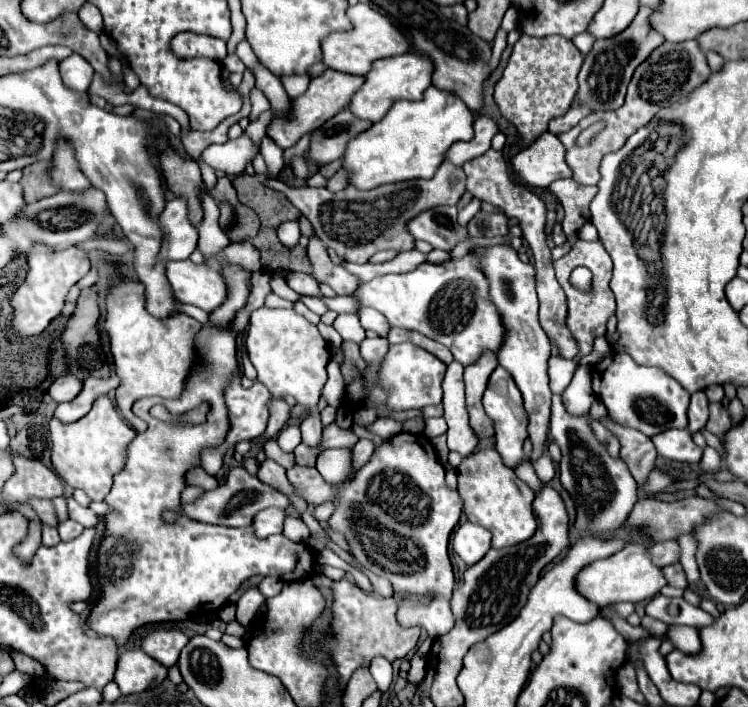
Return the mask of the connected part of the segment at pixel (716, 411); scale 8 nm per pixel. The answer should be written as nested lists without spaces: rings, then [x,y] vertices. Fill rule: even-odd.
[[[710,403],[710,419],[706,423],[706,431],[718,437],[724,437],[724,433],[728,433],[730,427],[732,427],[732,421],[728,411],[720,403]]]

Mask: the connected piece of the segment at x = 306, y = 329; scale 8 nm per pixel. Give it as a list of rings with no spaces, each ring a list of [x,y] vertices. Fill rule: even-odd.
[[[262,305],[250,315],[250,329],[246,339],[248,355],[258,371],[258,381],[276,397],[284,399],[292,395],[300,405],[310,409],[302,421],[302,443],[308,447],[320,447],[320,415],[316,411],[320,391],[326,383],[326,363],[330,357],[328,343],[318,333],[318,327],[300,317],[294,309],[270,309]]]

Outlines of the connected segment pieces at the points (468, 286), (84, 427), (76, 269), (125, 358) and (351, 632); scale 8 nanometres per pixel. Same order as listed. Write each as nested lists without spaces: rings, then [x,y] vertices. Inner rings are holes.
[[[472,253],[438,265],[422,263],[404,275],[376,277],[362,285],[356,295],[360,305],[380,311],[392,327],[418,331],[446,345],[464,367],[476,363],[486,351],[496,355],[506,335],[502,317],[488,295],[488,279]]]
[[[100,395],[90,413],[76,423],[64,425],[58,419],[50,421],[52,433],[52,463],[56,473],[74,489],[84,489],[92,501],[104,501],[110,493],[114,475],[124,467],[126,447],[136,437],[136,431],[118,415],[108,395]]]
[[[42,243],[32,245],[28,253],[28,265],[30,265],[28,277],[12,297],[12,307],[14,307],[12,329],[22,337],[32,337],[42,333],[48,327],[48,323],[62,311],[70,287],[76,285],[90,271],[88,251],[84,251],[82,247],[52,251]]]
[[[122,281],[114,287],[106,301],[106,319],[102,329],[110,337],[110,351],[114,355],[116,375],[122,379],[116,389],[116,403],[120,413],[128,419],[128,423],[140,433],[144,429],[144,421],[132,413],[134,401],[142,397],[162,397],[176,399],[184,393],[184,381],[190,369],[196,363],[194,353],[194,335],[202,329],[202,325],[188,315],[172,315],[168,319],[154,319],[146,313],[144,307],[144,287],[138,281]]]
[[[314,575],[312,583],[318,589],[328,587],[334,595],[330,627],[328,627],[328,631],[320,631],[316,641],[312,641],[312,647],[320,645],[320,649],[324,649],[330,655],[330,659],[338,671],[338,689],[340,691],[344,691],[344,687],[350,681],[350,675],[356,669],[370,665],[370,659],[386,657],[392,663],[394,659],[406,657],[416,647],[420,629],[398,627],[398,621],[396,621],[398,601],[394,597],[382,599],[382,597],[366,595],[358,585],[350,583],[348,579],[332,581],[324,575]]]

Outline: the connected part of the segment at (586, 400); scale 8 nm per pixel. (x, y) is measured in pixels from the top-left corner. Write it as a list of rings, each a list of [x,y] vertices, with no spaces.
[[[578,367],[570,385],[566,387],[566,391],[562,393],[564,405],[572,415],[584,415],[590,411],[592,401],[596,399],[596,395],[592,393],[592,383],[590,383],[590,371],[586,367]]]

